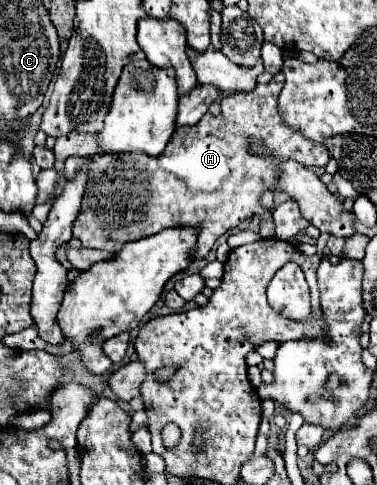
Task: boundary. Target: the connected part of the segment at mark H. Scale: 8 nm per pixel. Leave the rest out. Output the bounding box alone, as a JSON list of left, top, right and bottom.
[73,73,331,259]

